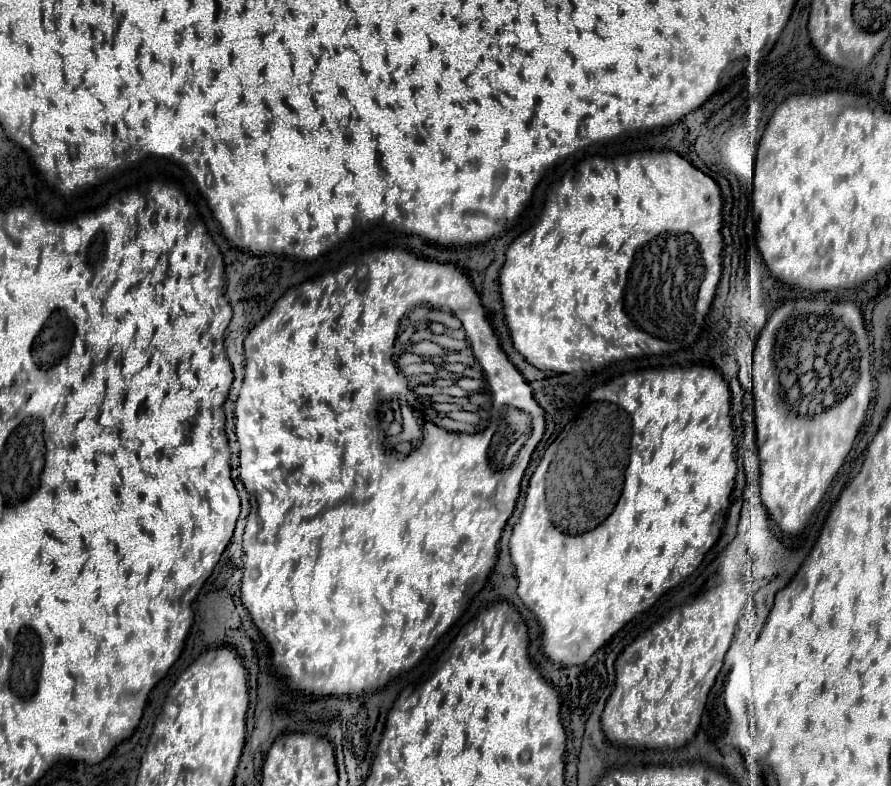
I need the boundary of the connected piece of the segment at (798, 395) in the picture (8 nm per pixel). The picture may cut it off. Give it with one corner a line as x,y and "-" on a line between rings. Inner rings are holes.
796,300
774,310
754,348
754,404
762,502
786,534
800,534
844,464
864,424
872,394
870,350
860,308
852,302

